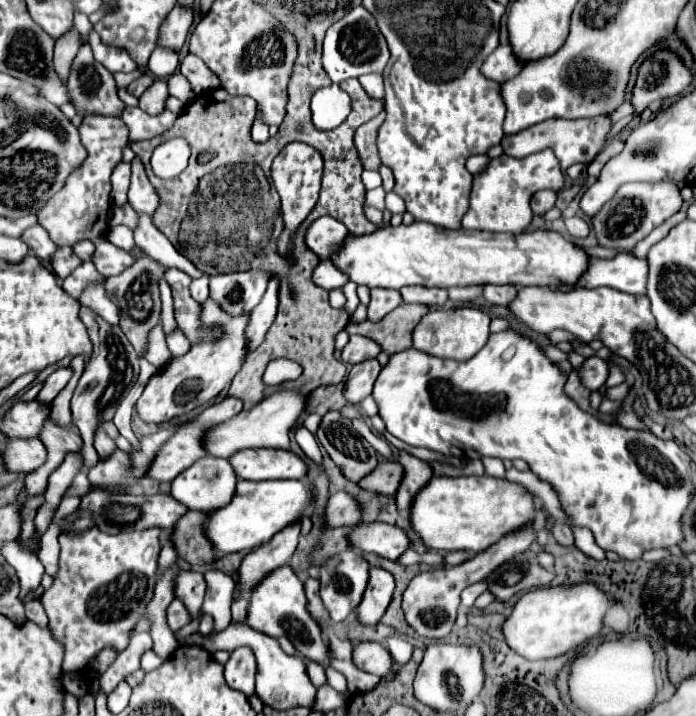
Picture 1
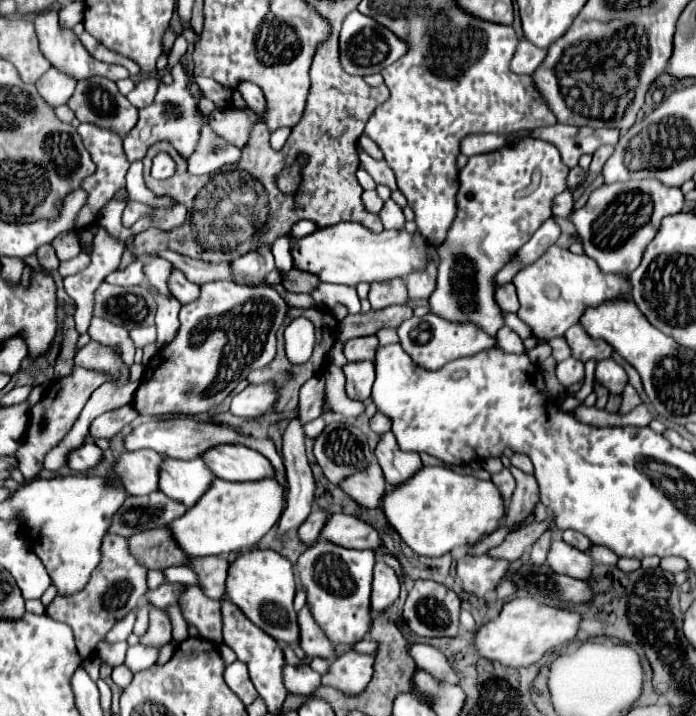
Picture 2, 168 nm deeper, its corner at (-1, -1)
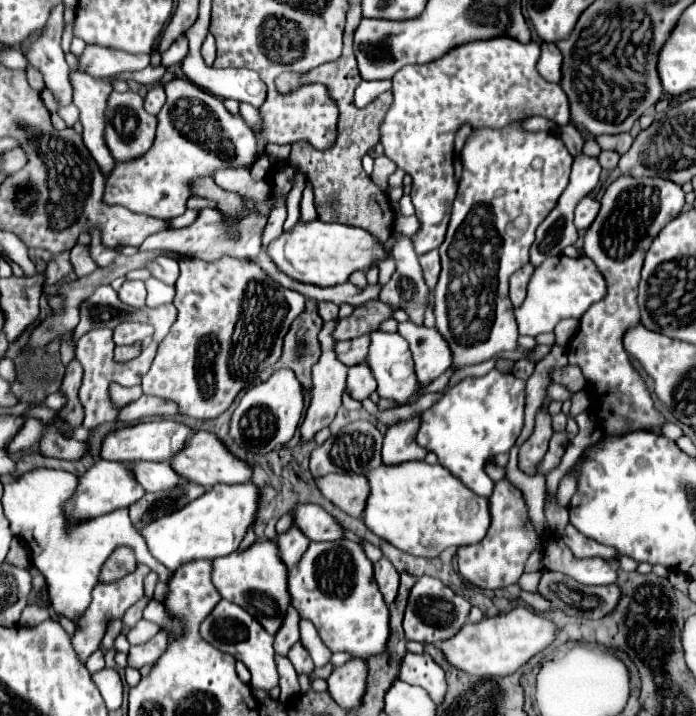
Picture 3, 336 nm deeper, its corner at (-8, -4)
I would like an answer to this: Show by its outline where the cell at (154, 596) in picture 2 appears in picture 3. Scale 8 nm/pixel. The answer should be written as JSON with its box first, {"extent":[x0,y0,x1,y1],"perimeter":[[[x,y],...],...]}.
{"extent":[122,596,152,628],"perimeter":[[[144,596],[144,598],[140,598],[140,602],[136,602],[126,614],[124,614],[124,618],[122,618],[122,622],[124,622],[124,626],[126,628],[132,628],[140,618],[142,618],[142,610],[146,608],[146,604],[150,602],[152,598],[148,598],[148,596]]]}

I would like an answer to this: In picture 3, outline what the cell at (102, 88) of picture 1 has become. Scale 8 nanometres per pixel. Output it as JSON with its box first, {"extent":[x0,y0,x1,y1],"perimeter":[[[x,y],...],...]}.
{"extent":[104,92,156,160],"perimeter":[[[112,92],[108,96],[108,104],[104,110],[104,140],[106,146],[112,154],[114,160],[132,160],[142,156],[154,140],[154,132],[156,132],[156,118],[152,114],[146,114],[144,106],[142,106],[142,96],[136,92]]]}

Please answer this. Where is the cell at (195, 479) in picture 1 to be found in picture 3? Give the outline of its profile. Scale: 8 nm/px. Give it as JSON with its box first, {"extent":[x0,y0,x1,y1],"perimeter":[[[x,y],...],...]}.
{"extent":[134,462,186,492],"perimeter":[[[136,462],[134,474],[146,492],[174,490],[186,482],[168,462]]]}

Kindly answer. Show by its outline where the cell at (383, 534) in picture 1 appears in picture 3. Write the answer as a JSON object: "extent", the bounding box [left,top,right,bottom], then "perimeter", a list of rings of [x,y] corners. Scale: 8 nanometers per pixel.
{"extent":[294,504,344,540],"perimeter":[[[302,504],[296,508],[294,524],[310,538],[310,540],[342,540],[344,538],[344,528],[338,524],[332,514],[328,514],[322,506],[316,504]]]}

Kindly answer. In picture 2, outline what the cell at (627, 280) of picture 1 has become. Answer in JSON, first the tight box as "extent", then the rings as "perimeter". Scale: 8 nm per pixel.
{"extent":[513,245,631,339],"perimeter":[[[557,245],[549,247],[547,253],[541,255],[533,265],[519,271],[513,277],[513,285],[517,287],[521,303],[517,317],[527,323],[533,335],[539,339],[563,337],[571,325],[579,323],[587,307],[597,307],[603,301],[615,299],[615,295],[631,293],[631,283],[623,275],[603,273],[591,257],[573,255],[571,251]]]}

